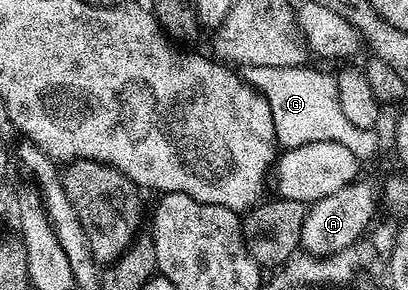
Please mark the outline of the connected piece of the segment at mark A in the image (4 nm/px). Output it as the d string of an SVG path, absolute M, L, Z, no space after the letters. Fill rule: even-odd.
M359 177L342 189L331 193L322 200L309 204L304 217L301 250L307 255L328 259L341 251L351 250L362 234L371 230L378 211L379 188L374 188L365 177ZM371 222L371 223L370 223Z

